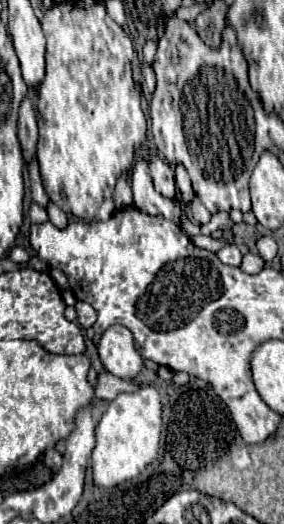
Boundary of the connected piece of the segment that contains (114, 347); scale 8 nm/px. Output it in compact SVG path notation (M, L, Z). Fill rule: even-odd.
M110 327L98 343L98 355L106 371L126 381L134 381L144 367L144 359L136 351L134 337L126 327Z

